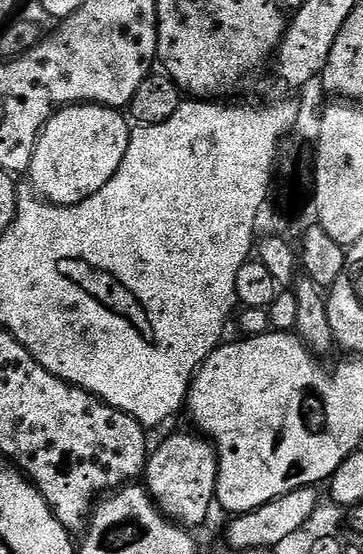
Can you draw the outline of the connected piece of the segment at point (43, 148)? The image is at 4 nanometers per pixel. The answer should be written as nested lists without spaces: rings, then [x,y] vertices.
[[[77,104],[57,110],[36,142],[30,175],[31,189],[53,206],[73,206],[98,192],[118,172],[132,130],[127,117],[110,106]]]

